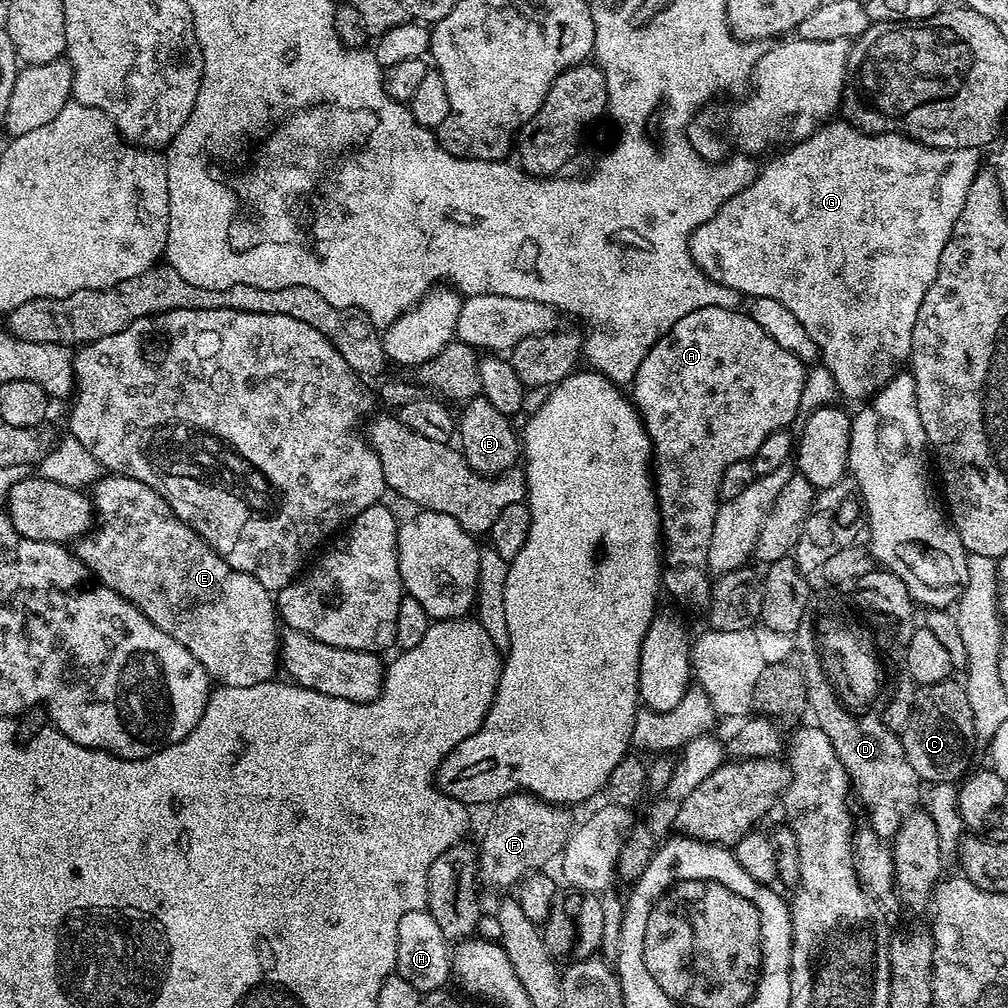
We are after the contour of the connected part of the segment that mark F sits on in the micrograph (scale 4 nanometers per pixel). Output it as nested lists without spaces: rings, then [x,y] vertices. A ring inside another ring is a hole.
[[[525,791],[497,800],[491,812],[488,829],[478,840],[479,883],[488,888],[515,889],[528,873],[543,869],[552,859],[553,863],[563,853],[574,827],[567,807],[547,804]]]

